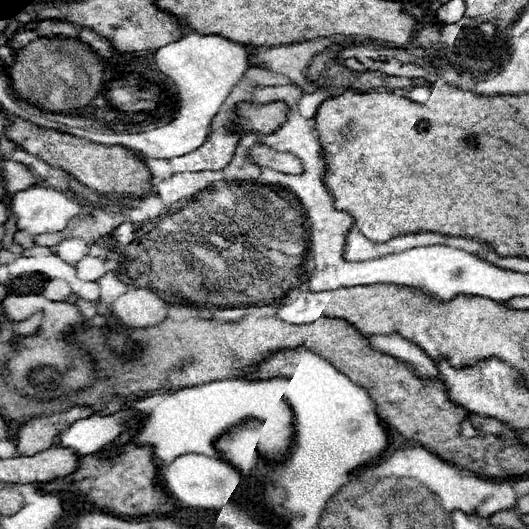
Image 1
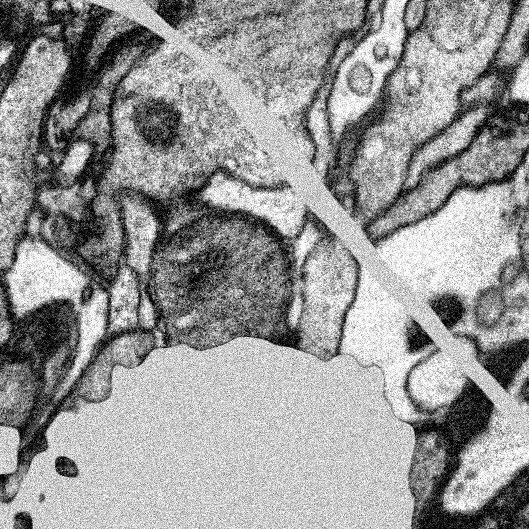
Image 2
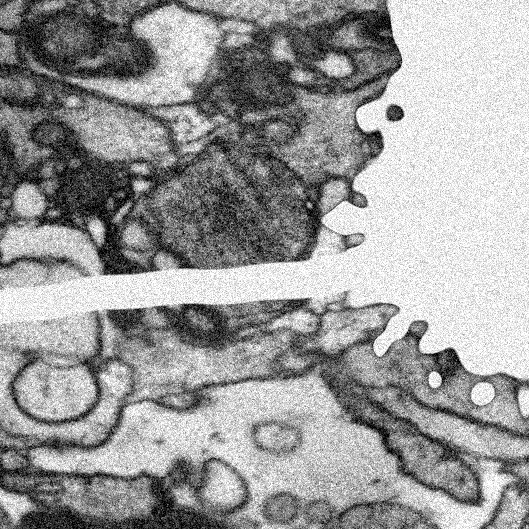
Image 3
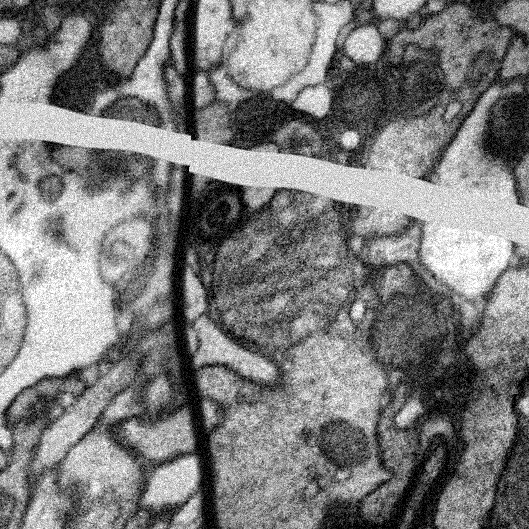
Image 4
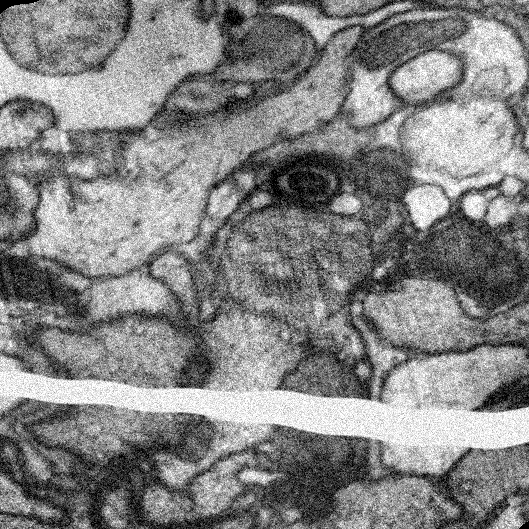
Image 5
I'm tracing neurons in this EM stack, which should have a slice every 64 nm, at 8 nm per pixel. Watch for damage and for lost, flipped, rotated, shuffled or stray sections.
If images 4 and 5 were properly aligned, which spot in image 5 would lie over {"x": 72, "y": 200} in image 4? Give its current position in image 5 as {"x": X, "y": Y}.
{"x": 208, "y": 37}

